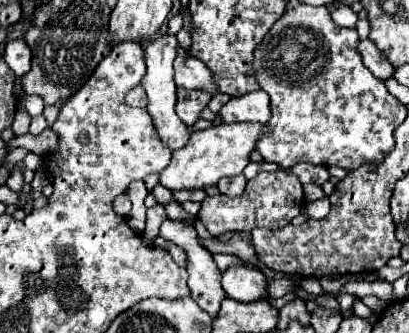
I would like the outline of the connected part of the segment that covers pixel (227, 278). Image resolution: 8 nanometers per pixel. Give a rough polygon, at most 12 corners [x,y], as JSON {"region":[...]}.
{"region":[[230,266],[222,274],[228,298],[266,298],[266,278],[254,266]]}

